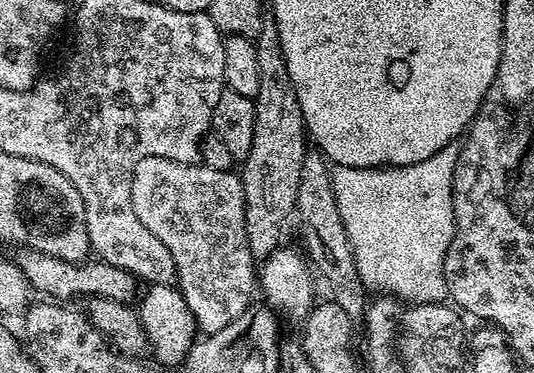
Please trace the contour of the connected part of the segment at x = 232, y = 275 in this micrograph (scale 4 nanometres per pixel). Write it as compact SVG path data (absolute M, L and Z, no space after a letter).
M147 156L139 160L133 173L131 200L135 216L139 216L139 224L143 224L151 236L159 236L167 252L171 252L171 260L175 260L177 265L177 286L187 300L187 308L191 308L195 316L198 331L207 335L227 328L227 324L231 324L231 320L251 304L249 293L255 290L255 259L247 244L240 177L233 170L216 170L204 164Z

